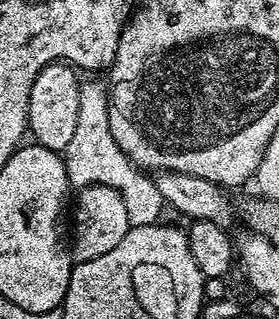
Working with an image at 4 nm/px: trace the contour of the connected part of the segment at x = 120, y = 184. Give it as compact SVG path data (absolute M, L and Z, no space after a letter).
M84 80L79 87L77 99L77 127L73 131L73 139L69 139L69 147L61 156L65 163L68 186L81 190L87 185L104 185L111 187L125 199L127 224L153 225L160 220L165 210L165 202L161 191L157 191L154 180L136 165L117 147L117 139L113 139L113 131L109 131L109 89L99 81Z

